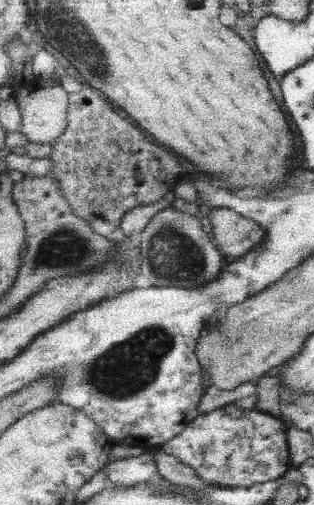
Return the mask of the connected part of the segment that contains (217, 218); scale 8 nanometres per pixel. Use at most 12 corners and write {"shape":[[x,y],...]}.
{"shape":[[211,209],[212,237],[229,259],[265,242],[256,220]]}

